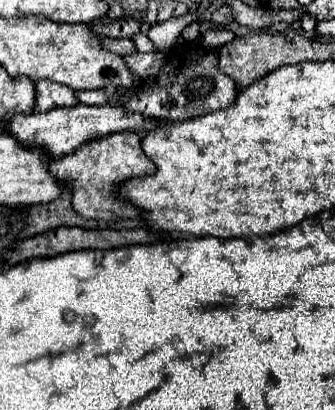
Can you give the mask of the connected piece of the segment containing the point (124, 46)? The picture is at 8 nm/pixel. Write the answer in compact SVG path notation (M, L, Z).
M107 37L107 39L103 39L103 45L105 45L105 49L109 49L109 51L121 55L121 57L131 55L131 53L137 53L135 43L131 39L109 39Z

